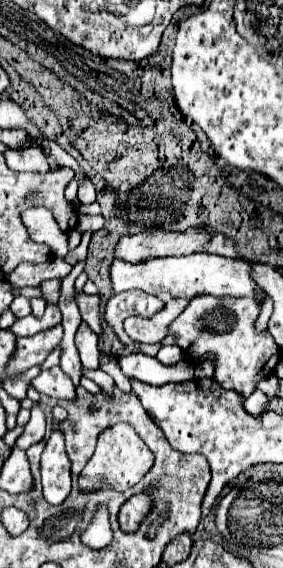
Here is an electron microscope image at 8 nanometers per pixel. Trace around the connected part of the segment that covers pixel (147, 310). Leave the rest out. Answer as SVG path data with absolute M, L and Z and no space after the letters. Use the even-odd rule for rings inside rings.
M123 291L107 299L103 319L115 331L123 345L131 345L131 339L123 331L123 321L131 316L150 318L163 307L164 303L158 296L143 291Z

